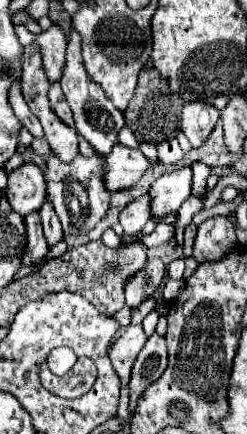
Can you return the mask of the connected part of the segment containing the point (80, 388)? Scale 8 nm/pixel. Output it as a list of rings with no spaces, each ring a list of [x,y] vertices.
[[[79,357],[77,363],[73,365],[73,369],[69,373],[65,373],[63,377],[53,375],[47,367],[41,369],[43,387],[59,397],[85,395],[93,387],[95,377],[97,377],[97,369],[89,357]]]

